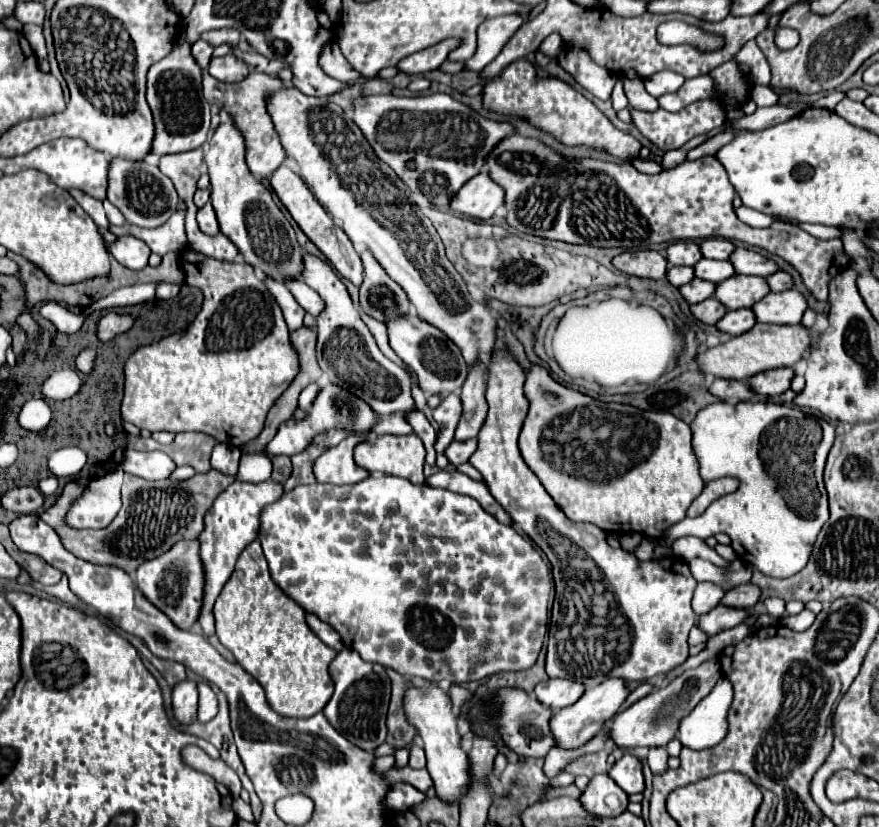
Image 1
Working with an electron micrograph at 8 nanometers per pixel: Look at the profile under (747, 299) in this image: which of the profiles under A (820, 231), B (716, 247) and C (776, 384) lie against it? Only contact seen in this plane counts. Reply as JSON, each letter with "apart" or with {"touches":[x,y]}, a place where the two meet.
{"A":"apart","B":"apart","C":"apart"}

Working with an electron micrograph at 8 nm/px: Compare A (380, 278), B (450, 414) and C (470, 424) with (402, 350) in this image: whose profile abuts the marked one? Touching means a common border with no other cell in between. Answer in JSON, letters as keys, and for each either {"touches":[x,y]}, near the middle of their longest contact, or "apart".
{"A":{"touches":[399,316]},"B":{"touches":[450,393]},"C":{"touches":[464,381]}}

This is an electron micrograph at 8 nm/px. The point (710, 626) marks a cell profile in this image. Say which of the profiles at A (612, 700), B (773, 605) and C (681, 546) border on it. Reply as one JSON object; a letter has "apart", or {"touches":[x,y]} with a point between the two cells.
{"A":"apart","B":"apart","C":"apart"}

